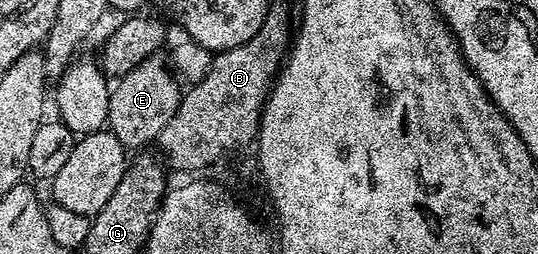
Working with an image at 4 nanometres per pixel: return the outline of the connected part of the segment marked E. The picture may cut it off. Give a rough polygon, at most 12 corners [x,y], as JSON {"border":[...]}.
{"border":[[155,53],[110,87],[107,126],[128,151],[177,112],[180,79]]}

